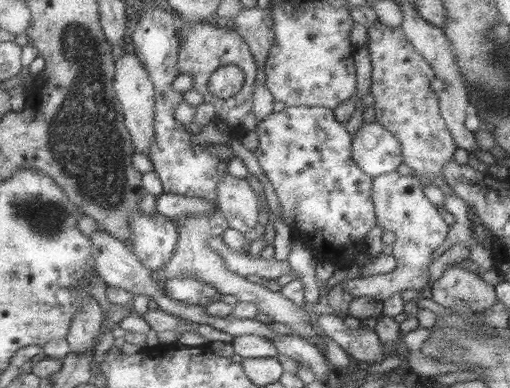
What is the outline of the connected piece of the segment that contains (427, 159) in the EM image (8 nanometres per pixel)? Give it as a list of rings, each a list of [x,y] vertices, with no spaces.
[[[378,19],[367,28],[367,41],[364,46],[368,49],[371,63],[369,90],[374,99],[375,121],[398,139],[403,158],[401,163],[411,168],[419,179],[428,178],[431,181],[435,176],[441,175],[442,167],[449,160],[453,160],[452,153],[457,147],[440,116],[437,93],[428,85],[435,78],[434,71],[414,50],[400,27],[384,26]]]

